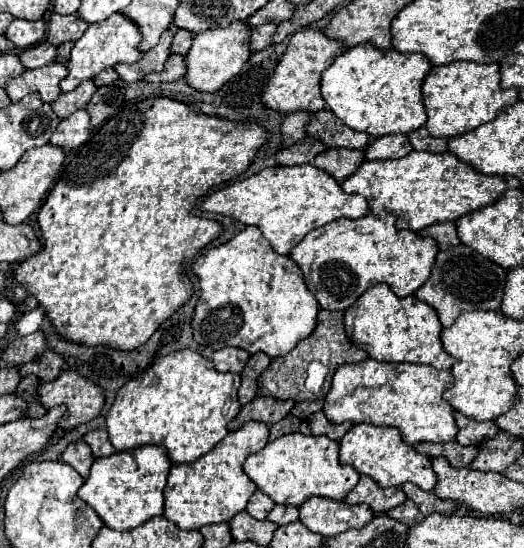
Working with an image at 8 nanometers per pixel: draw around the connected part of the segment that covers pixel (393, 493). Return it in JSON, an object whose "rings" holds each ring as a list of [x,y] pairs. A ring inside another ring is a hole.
{"rings":[[[361,475],[357,487],[351,489],[349,495],[345,497],[347,505],[359,505],[359,503],[365,503],[365,505],[369,505],[375,513],[389,511],[389,509],[401,505],[405,499],[407,499],[407,497],[403,495],[401,487],[381,489],[381,487],[377,487],[367,475]]]}

